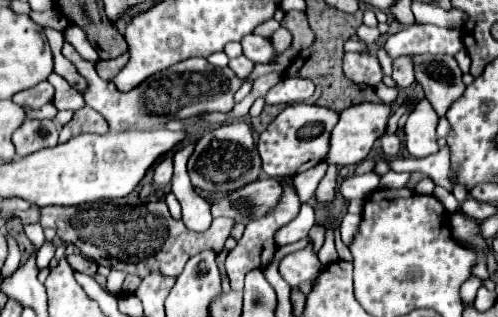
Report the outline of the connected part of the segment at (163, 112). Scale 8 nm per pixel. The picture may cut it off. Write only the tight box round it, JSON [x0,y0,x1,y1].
[62,42,243,132]

